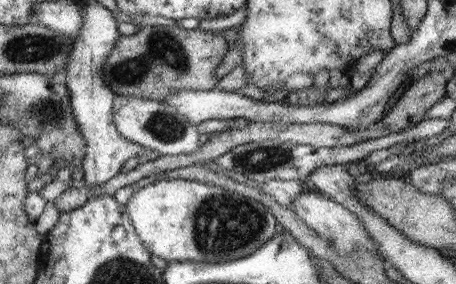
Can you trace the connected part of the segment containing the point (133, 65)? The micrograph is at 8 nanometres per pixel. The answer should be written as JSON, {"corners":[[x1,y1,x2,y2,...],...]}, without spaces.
{"corners":[[177,25,142,26,131,36,119,36,101,68,103,83,115,94,161,101,179,90,215,89,215,69,229,51,220,33,185,30]]}

